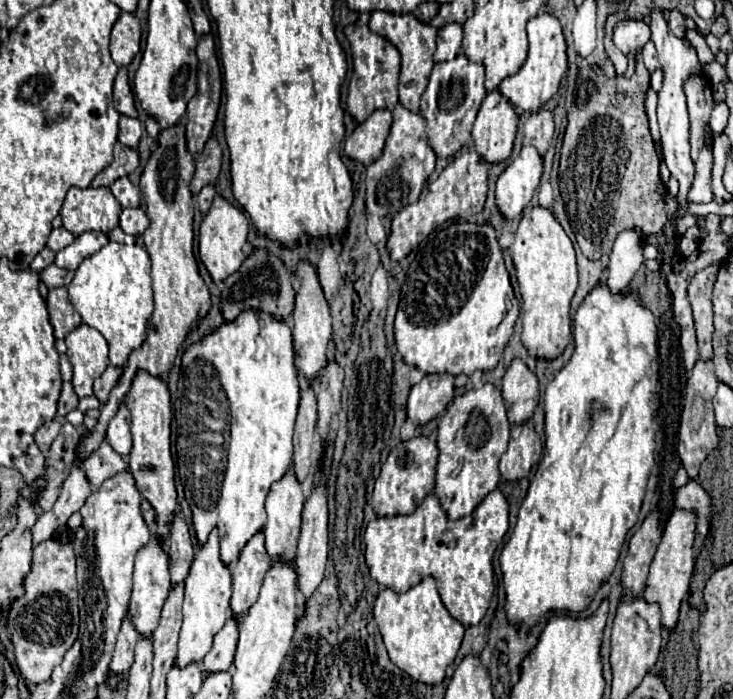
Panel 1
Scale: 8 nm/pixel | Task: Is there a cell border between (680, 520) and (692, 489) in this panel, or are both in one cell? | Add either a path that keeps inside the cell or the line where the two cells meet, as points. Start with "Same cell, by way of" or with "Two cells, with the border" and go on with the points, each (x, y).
Two cells, with the border (676, 508), (686, 509), (687, 511), (692, 511), (695, 514), (696, 529), (693, 545), (694, 548), (697, 550)

